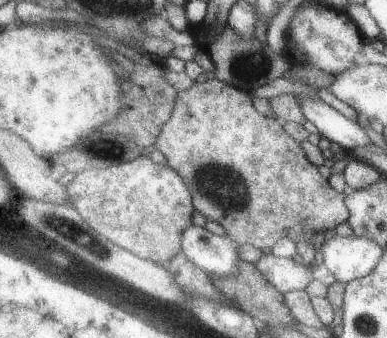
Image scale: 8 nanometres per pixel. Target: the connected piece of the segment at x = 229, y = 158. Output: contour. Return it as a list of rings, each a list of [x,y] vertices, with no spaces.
[[[220,78],[210,79],[203,83],[196,83],[194,88],[187,91],[179,91],[179,99],[175,108],[175,115],[166,128],[156,145],[167,158],[172,168],[175,168],[187,181],[195,197],[195,205],[198,211],[204,212],[210,221],[222,223],[229,232],[229,235],[240,245],[253,244],[265,252],[270,252],[282,238],[290,238],[295,243],[306,242],[314,248],[318,234],[326,234],[344,223],[351,220],[351,208],[347,203],[348,193],[338,192],[327,176],[323,175],[320,166],[313,162],[308,156],[307,150],[302,145],[301,140],[296,140],[288,129],[284,126],[284,122],[280,118],[265,116],[254,106],[254,95],[247,90],[229,85]]]

